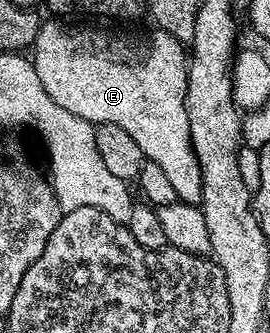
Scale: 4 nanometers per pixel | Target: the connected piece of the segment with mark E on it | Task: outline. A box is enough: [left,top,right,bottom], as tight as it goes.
[33,21,203,204]

